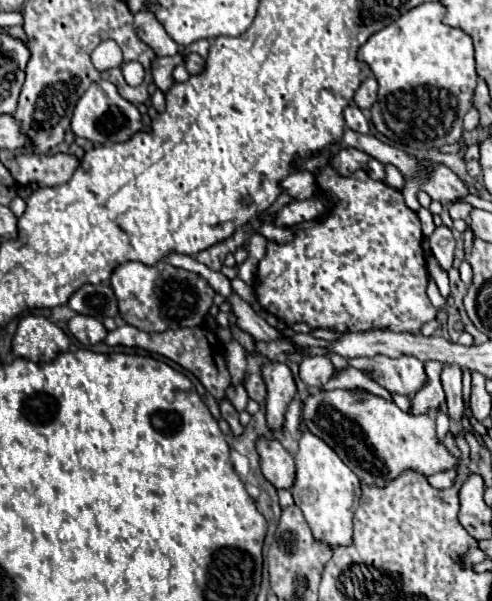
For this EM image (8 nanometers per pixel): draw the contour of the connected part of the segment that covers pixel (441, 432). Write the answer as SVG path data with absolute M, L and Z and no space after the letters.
M438 412L438 416L436 416L436 438L440 438L440 442L444 442L448 432L450 432L450 420L448 420L448 416L444 416L444 412Z

